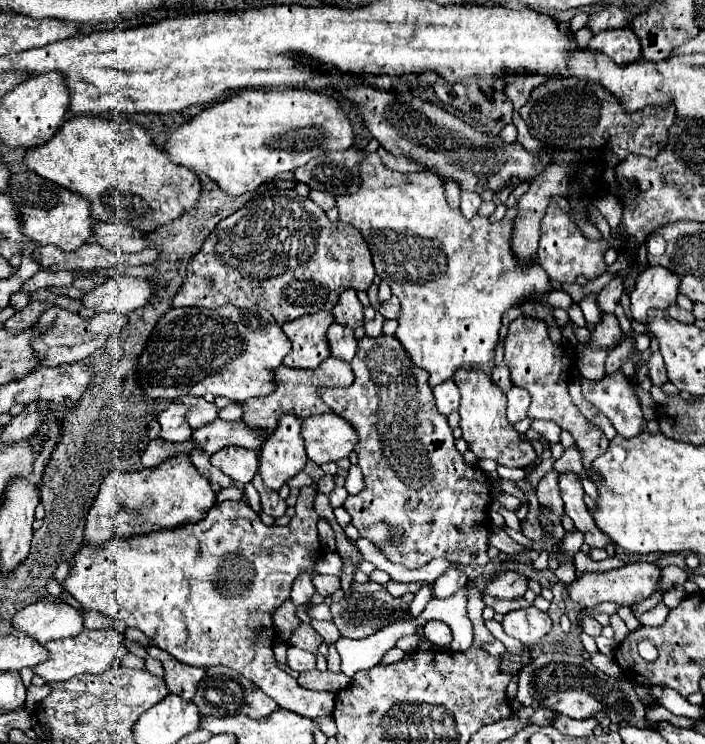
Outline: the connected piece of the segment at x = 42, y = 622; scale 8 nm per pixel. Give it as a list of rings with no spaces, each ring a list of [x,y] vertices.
[[[40,600],[14,616],[14,628],[30,634],[40,644],[50,640],[78,636],[84,630],[84,614],[64,602]]]

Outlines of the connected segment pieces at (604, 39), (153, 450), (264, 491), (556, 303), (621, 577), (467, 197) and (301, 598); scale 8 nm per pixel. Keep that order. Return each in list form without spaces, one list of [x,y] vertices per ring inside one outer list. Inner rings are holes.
[[[620,28],[620,30],[604,30],[598,32],[590,44],[590,48],[596,48],[610,56],[616,64],[628,64],[632,60],[638,60],[642,54],[640,38],[630,30],[630,28]]]
[[[156,438],[156,440],[150,440],[148,448],[144,450],[144,454],[142,454],[142,464],[144,464],[146,468],[150,468],[150,466],[156,466],[156,464],[162,464],[162,462],[168,460],[170,456],[190,454],[194,448],[196,448],[196,444],[192,444],[192,440],[176,444],[176,442],[168,442],[168,440]]]
[[[254,476],[252,484],[256,486],[260,498],[262,498],[262,510],[264,514],[270,514],[274,518],[280,518],[286,512],[286,500],[278,496],[278,492],[268,492],[268,488],[264,488],[260,484],[260,476]]]
[[[554,290],[550,294],[546,294],[542,298],[542,304],[552,304],[554,308],[562,308],[568,310],[568,308],[574,303],[572,299],[568,299],[568,294],[564,290]]]
[[[630,562],[622,568],[610,570],[610,572],[600,572],[600,574],[582,574],[580,578],[576,578],[570,586],[570,598],[574,602],[578,602],[582,608],[588,606],[596,606],[600,602],[618,602],[622,606],[634,606],[646,598],[650,598],[654,592],[658,592],[658,582],[662,580],[662,570],[650,562]]]
[[[462,190],[460,192],[460,210],[464,212],[464,216],[474,214],[482,204],[480,192],[470,192],[470,190]]]
[[[306,572],[300,574],[296,580],[294,580],[294,586],[292,586],[292,594],[290,594],[290,600],[296,604],[296,606],[306,606],[312,596],[316,594],[316,588],[312,584],[312,576],[308,576]]]

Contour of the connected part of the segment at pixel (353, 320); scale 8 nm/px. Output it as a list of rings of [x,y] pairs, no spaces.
[[[346,288],[340,294],[340,300],[336,304],[336,308],[332,310],[336,322],[340,324],[348,324],[352,328],[358,328],[364,324],[364,306],[360,304],[356,292],[352,288]]]

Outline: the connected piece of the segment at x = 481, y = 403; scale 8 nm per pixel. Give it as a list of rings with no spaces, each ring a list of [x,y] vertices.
[[[458,368],[454,382],[460,388],[460,428],[468,448],[478,458],[494,458],[510,468],[526,468],[536,460],[536,450],[518,438],[518,432],[506,418],[506,394],[492,382],[488,374],[476,368]]]

